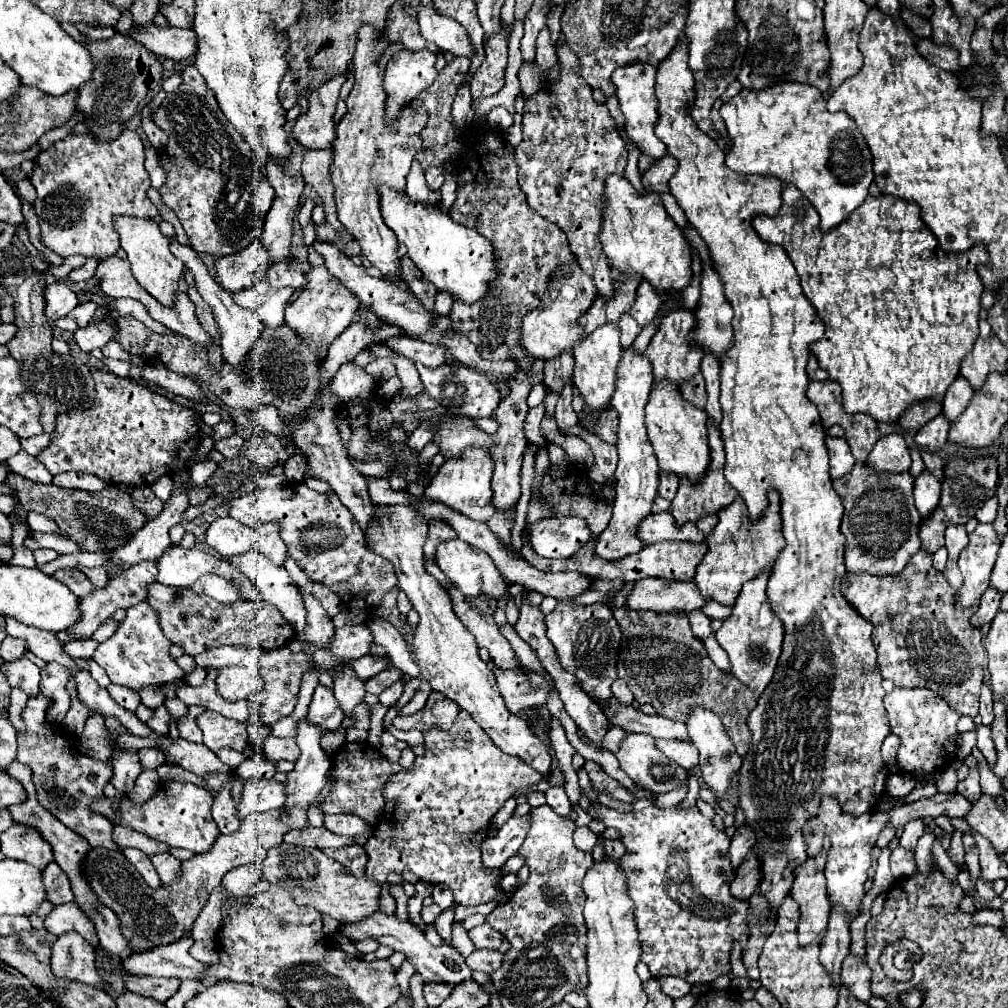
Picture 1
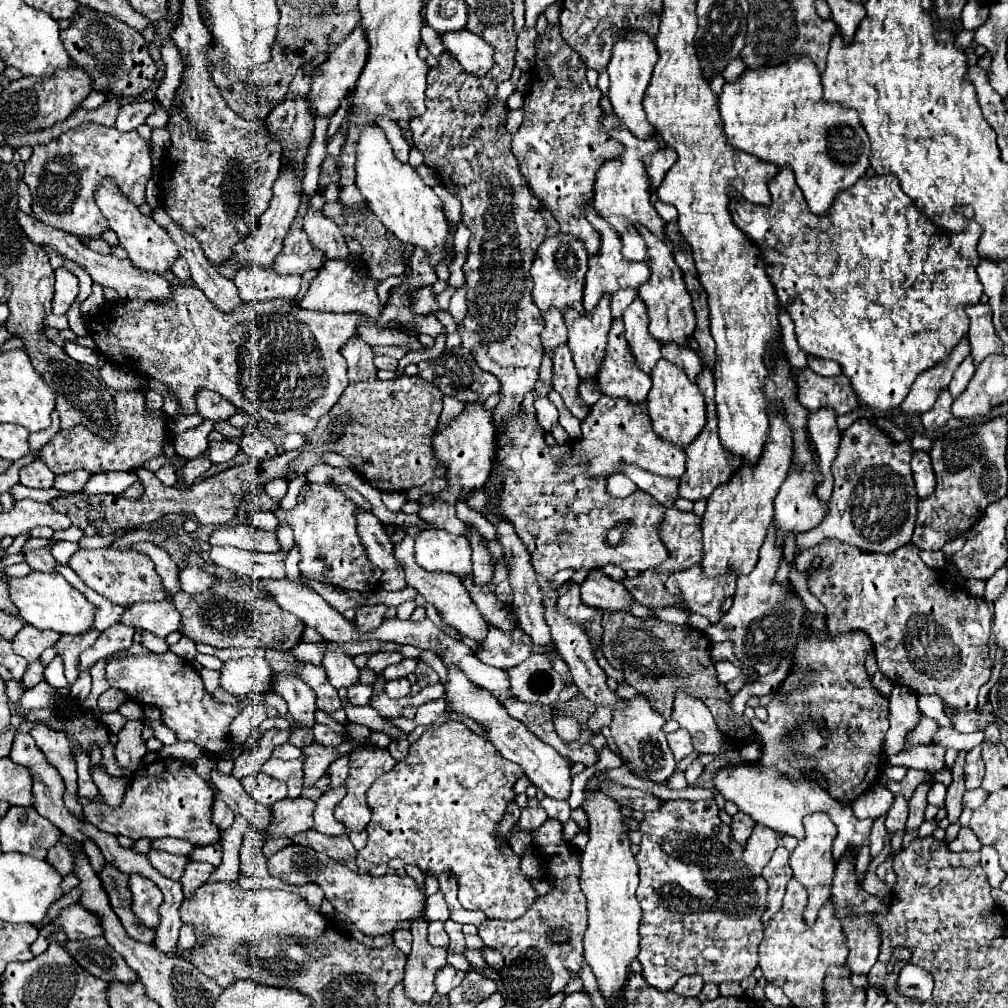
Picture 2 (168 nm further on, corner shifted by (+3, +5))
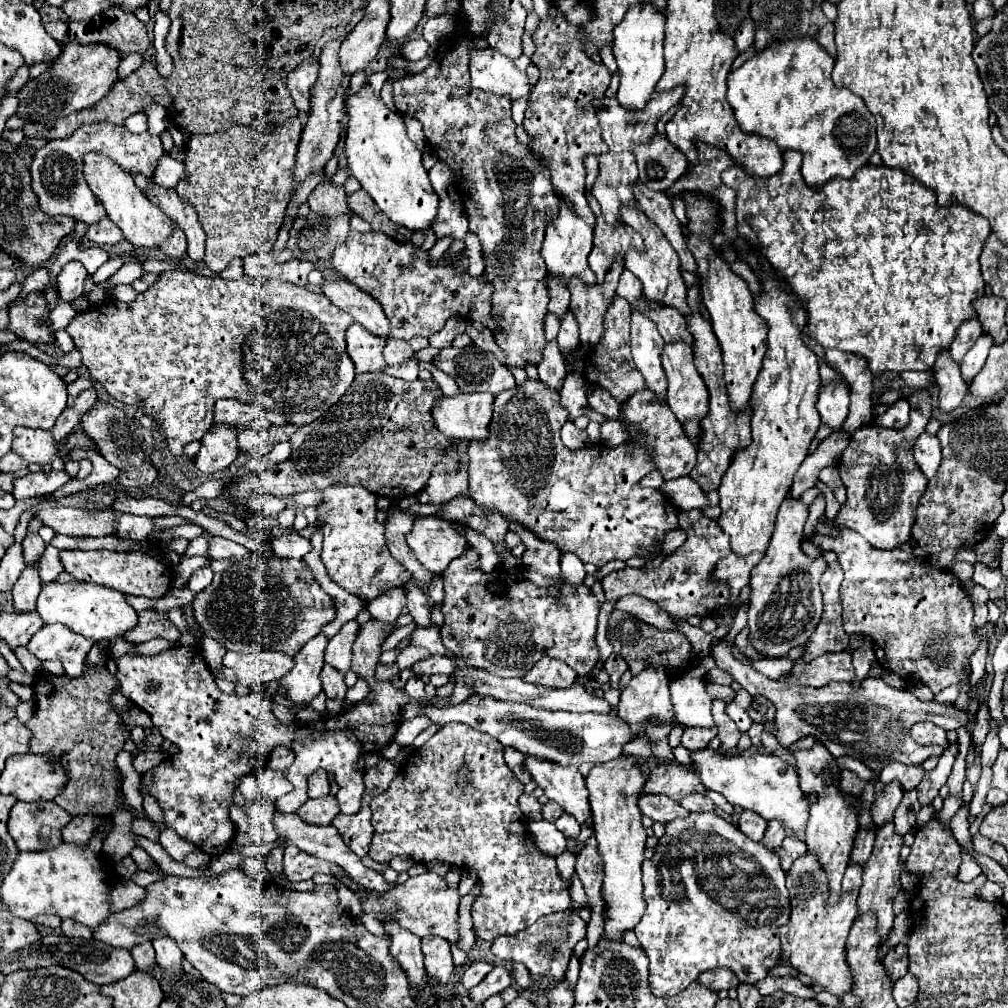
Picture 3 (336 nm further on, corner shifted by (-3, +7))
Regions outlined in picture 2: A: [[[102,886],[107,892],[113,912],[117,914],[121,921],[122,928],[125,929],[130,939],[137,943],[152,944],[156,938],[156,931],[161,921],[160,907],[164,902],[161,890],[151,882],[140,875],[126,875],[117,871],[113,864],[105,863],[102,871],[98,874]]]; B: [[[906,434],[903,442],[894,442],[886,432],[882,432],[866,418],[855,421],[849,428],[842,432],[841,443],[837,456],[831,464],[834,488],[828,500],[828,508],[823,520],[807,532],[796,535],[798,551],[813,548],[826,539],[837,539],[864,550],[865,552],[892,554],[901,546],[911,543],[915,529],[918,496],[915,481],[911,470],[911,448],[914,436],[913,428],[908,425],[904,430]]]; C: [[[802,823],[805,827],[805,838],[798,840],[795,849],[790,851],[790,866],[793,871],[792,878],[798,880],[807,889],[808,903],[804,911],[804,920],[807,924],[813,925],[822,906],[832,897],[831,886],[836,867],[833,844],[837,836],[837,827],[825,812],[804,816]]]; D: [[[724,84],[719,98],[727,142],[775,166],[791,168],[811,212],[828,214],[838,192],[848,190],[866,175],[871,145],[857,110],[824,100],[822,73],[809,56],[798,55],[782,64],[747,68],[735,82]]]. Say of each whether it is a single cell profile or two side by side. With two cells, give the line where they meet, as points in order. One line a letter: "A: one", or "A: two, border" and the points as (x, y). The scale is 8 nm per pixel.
A: two, border (130, 877), (128, 879), (128, 887), (131, 895), (133, 915), (143, 926), (155, 931)
B: one
C: one
D: one

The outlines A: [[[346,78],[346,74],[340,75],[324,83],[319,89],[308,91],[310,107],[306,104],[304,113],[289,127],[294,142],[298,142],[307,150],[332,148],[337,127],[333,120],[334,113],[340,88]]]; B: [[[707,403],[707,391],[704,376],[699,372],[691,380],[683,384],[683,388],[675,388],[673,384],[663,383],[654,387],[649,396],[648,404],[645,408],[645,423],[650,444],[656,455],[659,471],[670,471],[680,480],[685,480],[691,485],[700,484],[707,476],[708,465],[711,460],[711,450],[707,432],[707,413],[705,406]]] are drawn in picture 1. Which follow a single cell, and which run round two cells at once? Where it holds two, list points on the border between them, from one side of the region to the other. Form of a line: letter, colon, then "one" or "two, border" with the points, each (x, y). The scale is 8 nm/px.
A: one
B: two, border (678, 389), (686, 400), (704, 410)

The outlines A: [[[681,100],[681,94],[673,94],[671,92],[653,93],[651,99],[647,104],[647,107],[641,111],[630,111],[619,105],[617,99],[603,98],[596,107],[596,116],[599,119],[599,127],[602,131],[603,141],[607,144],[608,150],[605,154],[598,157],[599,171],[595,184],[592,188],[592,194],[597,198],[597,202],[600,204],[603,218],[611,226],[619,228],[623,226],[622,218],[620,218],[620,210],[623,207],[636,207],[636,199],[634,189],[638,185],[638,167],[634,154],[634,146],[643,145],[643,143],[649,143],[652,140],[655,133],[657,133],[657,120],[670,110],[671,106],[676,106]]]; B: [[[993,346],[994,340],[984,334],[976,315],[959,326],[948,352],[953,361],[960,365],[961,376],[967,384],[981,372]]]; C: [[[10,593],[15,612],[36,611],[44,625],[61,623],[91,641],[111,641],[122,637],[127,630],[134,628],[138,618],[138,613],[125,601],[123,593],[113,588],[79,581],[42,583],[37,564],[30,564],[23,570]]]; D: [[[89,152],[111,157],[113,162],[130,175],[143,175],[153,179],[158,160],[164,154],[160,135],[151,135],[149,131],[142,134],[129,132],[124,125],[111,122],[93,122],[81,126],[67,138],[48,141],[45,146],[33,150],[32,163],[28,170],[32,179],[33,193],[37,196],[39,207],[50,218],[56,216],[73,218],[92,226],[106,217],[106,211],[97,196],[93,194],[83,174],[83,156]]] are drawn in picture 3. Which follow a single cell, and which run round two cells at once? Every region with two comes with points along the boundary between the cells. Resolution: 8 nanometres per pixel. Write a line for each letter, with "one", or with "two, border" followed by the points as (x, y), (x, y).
A: one
B: two, border (983, 332), (964, 354), (960, 364)
C: two, border (42, 583), (35, 600), (36, 610)
D: one

